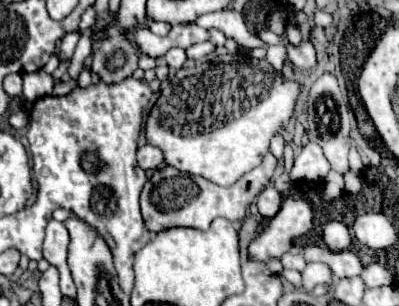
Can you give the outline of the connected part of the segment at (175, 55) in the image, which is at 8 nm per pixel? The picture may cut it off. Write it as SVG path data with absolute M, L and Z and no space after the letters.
M170 49L170 51L164 55L164 61L168 63L168 67L180 69L180 67L184 65L184 61L186 61L186 53L184 53L184 49Z

